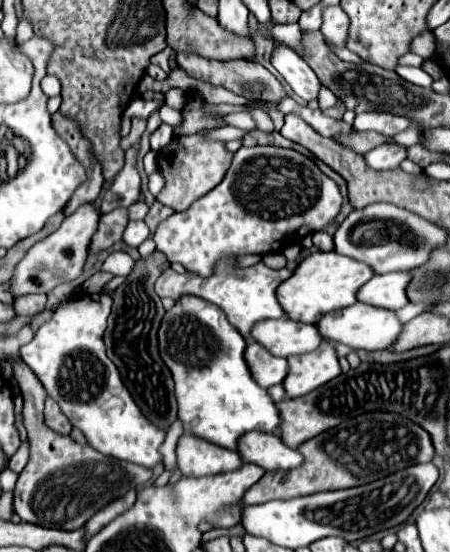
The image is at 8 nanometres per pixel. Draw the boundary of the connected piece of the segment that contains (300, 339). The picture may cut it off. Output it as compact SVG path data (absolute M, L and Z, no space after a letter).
M266 318L264 322L258 322L252 326L252 340L280 358L312 352L322 342L316 326L290 318Z

